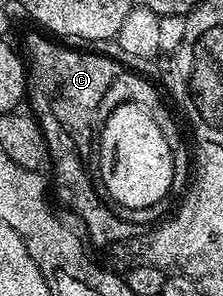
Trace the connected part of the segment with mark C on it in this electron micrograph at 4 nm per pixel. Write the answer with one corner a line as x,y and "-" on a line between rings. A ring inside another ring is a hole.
35,32
26,37
26,47
29,53
27,56
31,65
28,73
32,91
40,97
44,95
51,97
50,108
60,122
64,124
69,122
64,113
70,111
73,128
78,131
79,129
86,130
90,125
90,120
94,121
97,118
99,103
120,72
120,65
102,53
78,52
62,46
65,44
41,32

